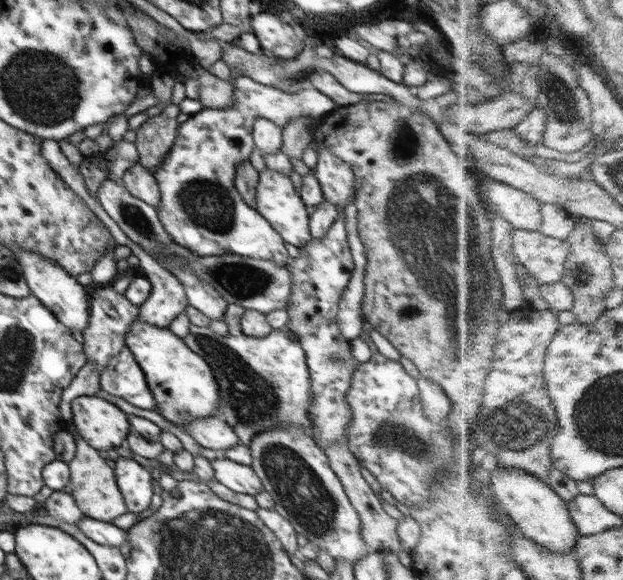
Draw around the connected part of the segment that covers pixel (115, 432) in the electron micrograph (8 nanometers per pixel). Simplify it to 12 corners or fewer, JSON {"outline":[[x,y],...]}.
{"outline":[[83,395],[71,409],[78,435],[101,451],[125,446],[119,407]]}

